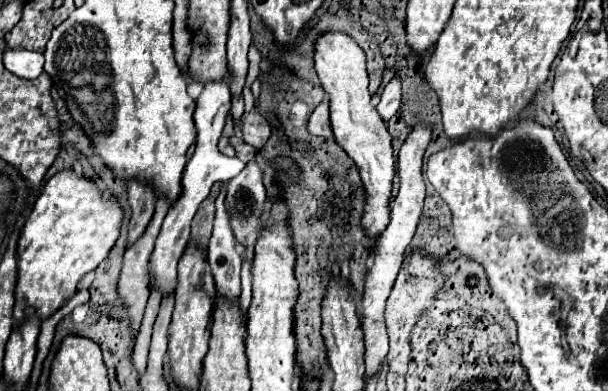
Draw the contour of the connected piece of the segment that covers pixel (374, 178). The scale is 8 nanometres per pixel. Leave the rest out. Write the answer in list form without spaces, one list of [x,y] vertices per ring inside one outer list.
[[[326,33],[316,41],[316,73],[320,83],[330,99],[330,121],[336,141],[348,151],[348,155],[356,161],[360,169],[362,183],[366,187],[366,211],[362,225],[370,237],[380,235],[380,231],[388,225],[390,217],[390,189],[394,177],[394,157],[390,135],[386,123],[380,119],[378,111],[370,103],[372,95],[368,91],[368,73],[364,63],[364,51],[344,33]]]

